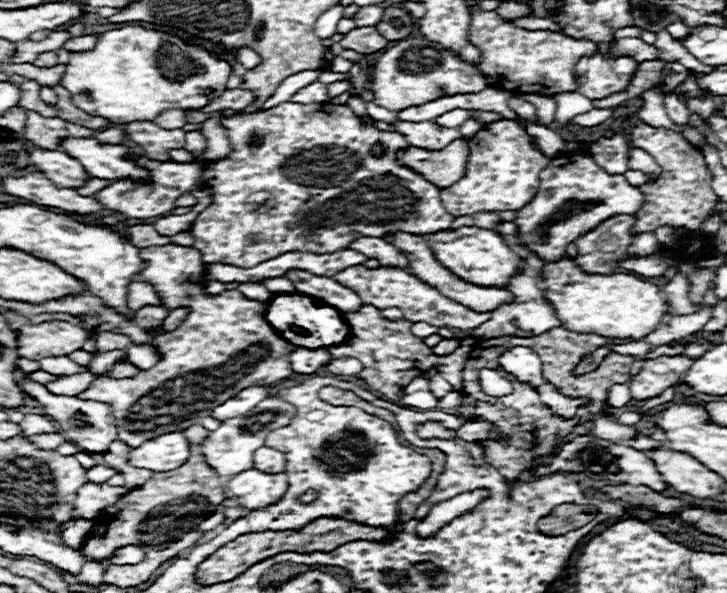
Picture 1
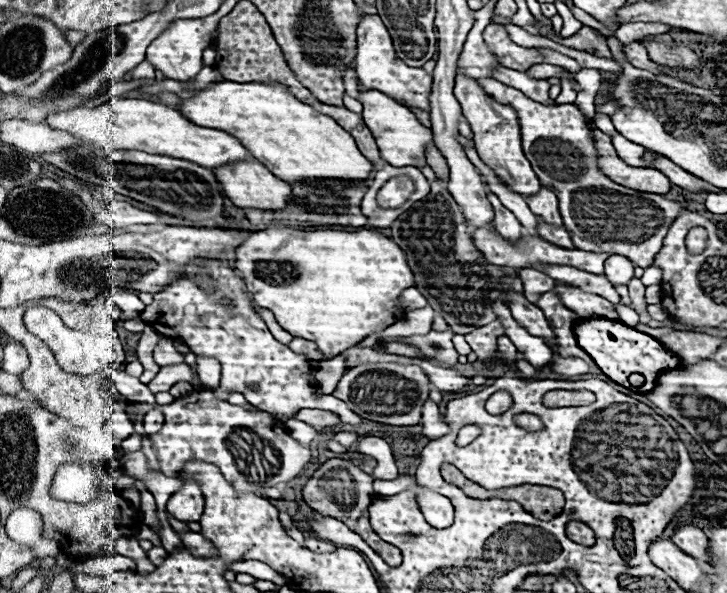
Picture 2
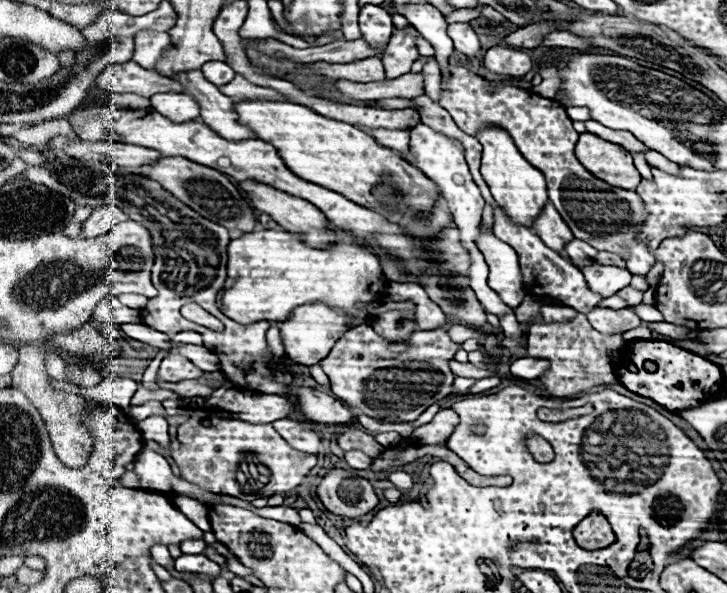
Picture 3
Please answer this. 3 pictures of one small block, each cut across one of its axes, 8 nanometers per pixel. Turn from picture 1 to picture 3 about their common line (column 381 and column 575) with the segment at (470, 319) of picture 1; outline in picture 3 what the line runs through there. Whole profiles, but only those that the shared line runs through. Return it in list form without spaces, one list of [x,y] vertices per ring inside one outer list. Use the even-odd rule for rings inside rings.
[[[494,206],[494,226],[492,226],[492,230],[502,242],[510,244],[518,252],[524,284],[532,294],[546,296],[546,298],[552,298],[552,300],[560,300],[564,306],[570,306],[570,308],[574,308],[578,312],[584,312],[584,314],[588,310],[592,310],[594,306],[598,306],[602,296],[598,296],[596,292],[590,292],[582,272],[574,264],[564,260],[558,252],[544,246],[544,242],[530,228],[514,224],[510,220],[510,216],[506,216],[500,206]]]

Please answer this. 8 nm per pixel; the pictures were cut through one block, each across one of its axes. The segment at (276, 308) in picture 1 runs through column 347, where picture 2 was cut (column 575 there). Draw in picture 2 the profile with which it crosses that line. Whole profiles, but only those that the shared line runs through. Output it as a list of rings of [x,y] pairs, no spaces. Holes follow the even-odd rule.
[[[586,318],[574,326],[574,334],[576,334],[578,346],[584,352],[588,352],[588,356],[592,356],[592,360],[602,368],[602,372],[624,388],[630,388],[630,382],[628,382],[630,374],[642,374],[646,382],[640,386],[640,392],[650,392],[654,388],[654,380],[658,380],[656,376],[660,376],[662,370],[680,366],[680,360],[674,358],[674,354],[670,354],[668,350],[664,350],[658,340],[616,320]]]

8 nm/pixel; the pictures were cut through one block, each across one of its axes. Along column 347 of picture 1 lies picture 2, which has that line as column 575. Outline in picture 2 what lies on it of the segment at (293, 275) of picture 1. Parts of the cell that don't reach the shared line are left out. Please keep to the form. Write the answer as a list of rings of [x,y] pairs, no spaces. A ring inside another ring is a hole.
[[[556,284],[554,292],[560,296],[562,304],[576,312],[580,318],[590,318],[590,316],[602,316],[608,320],[618,320],[618,314],[614,312],[612,304],[604,300],[602,296],[582,292],[580,288],[572,288],[568,284]]]

